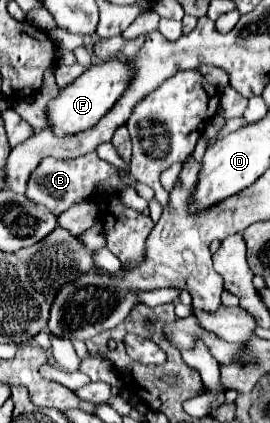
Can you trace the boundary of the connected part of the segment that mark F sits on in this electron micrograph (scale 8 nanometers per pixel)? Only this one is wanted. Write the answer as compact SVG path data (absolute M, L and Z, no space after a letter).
M109 59L105 63L91 65L69 87L65 87L57 99L49 103L51 129L57 135L71 135L71 133L79 133L93 127L103 115L111 111L115 101L123 97L123 93L127 91L127 85L131 83L131 77L133 77L133 67L121 59Z

